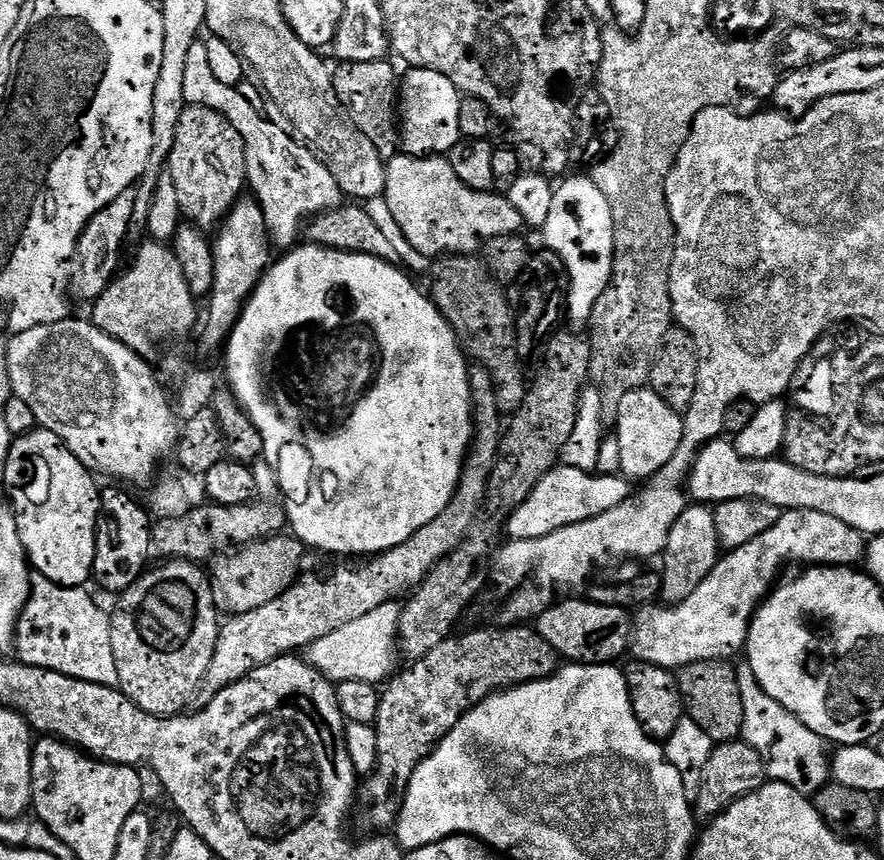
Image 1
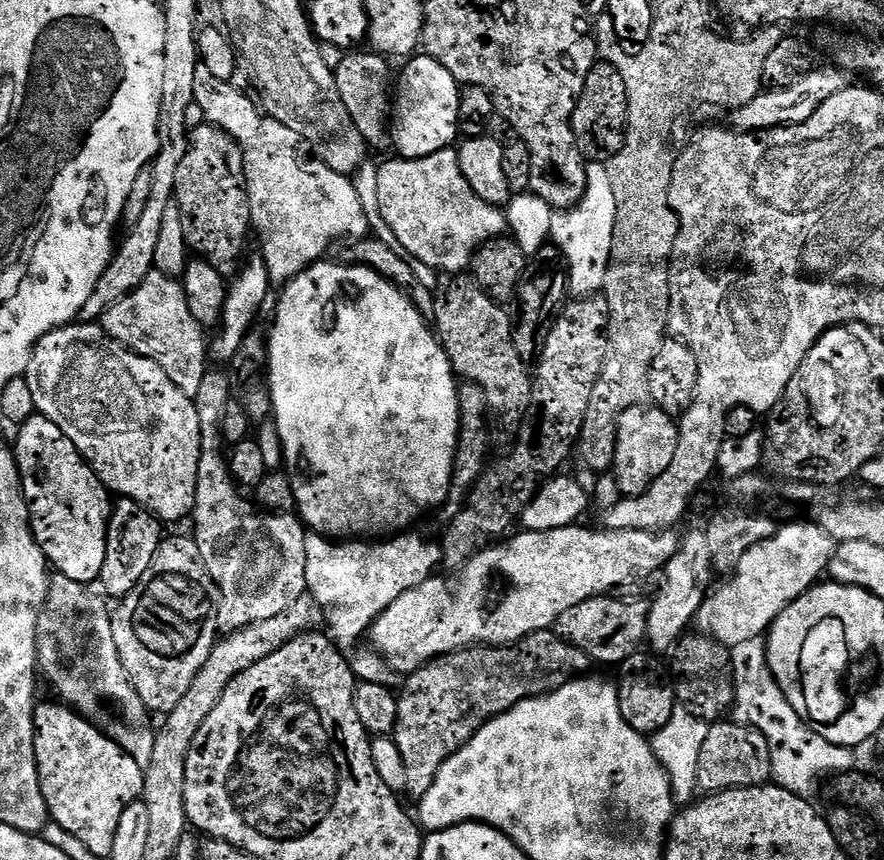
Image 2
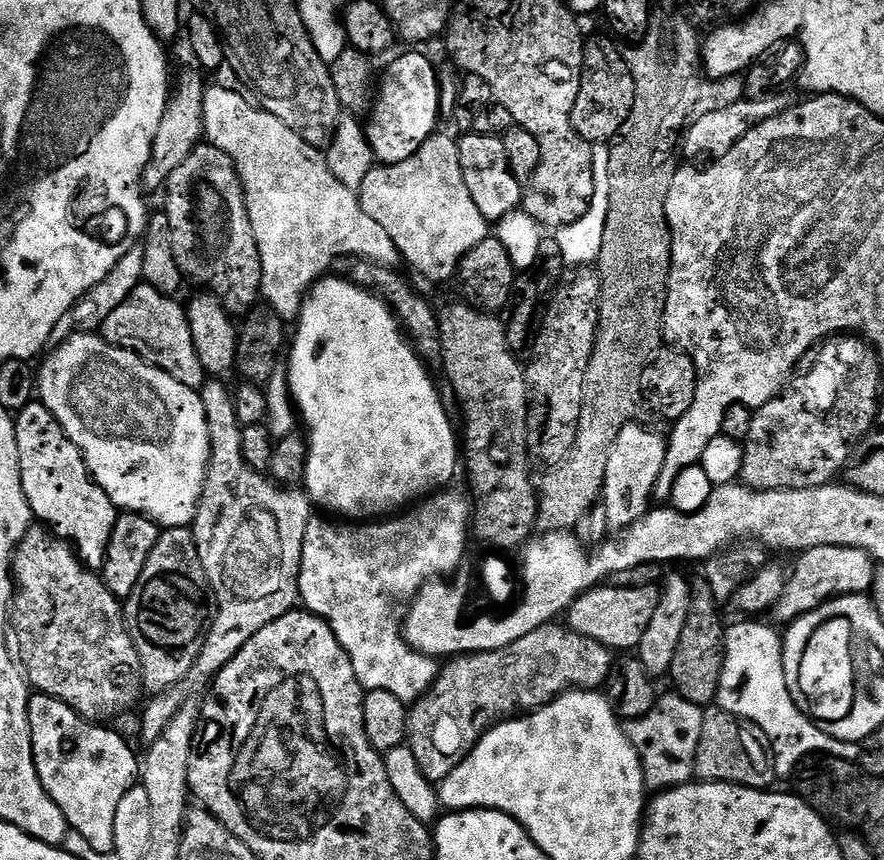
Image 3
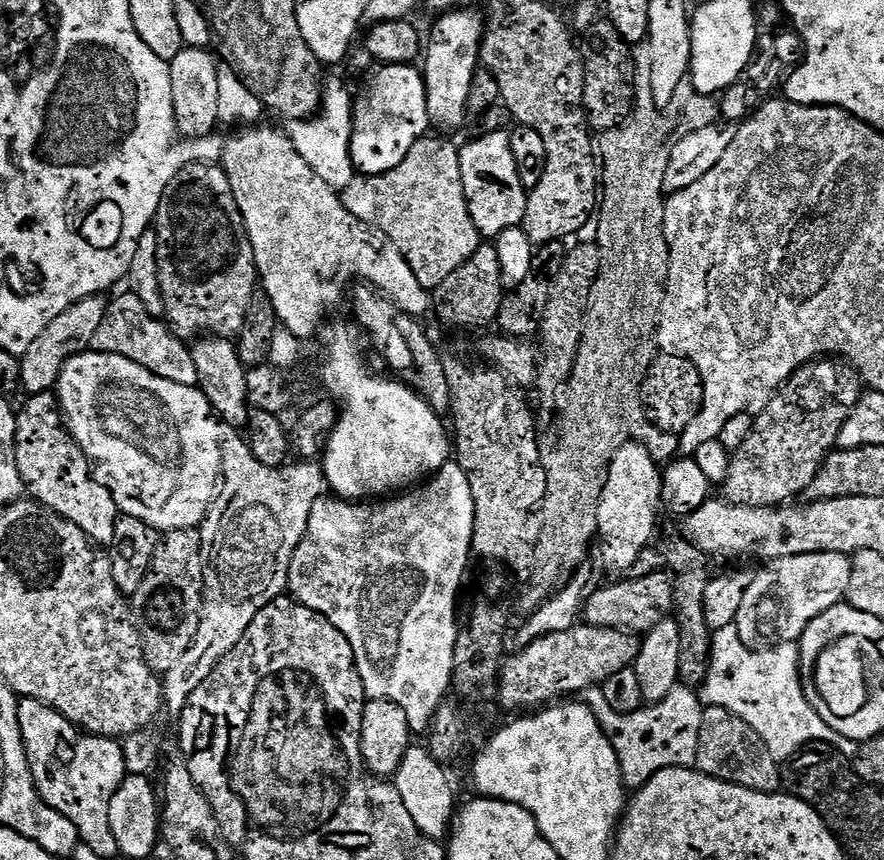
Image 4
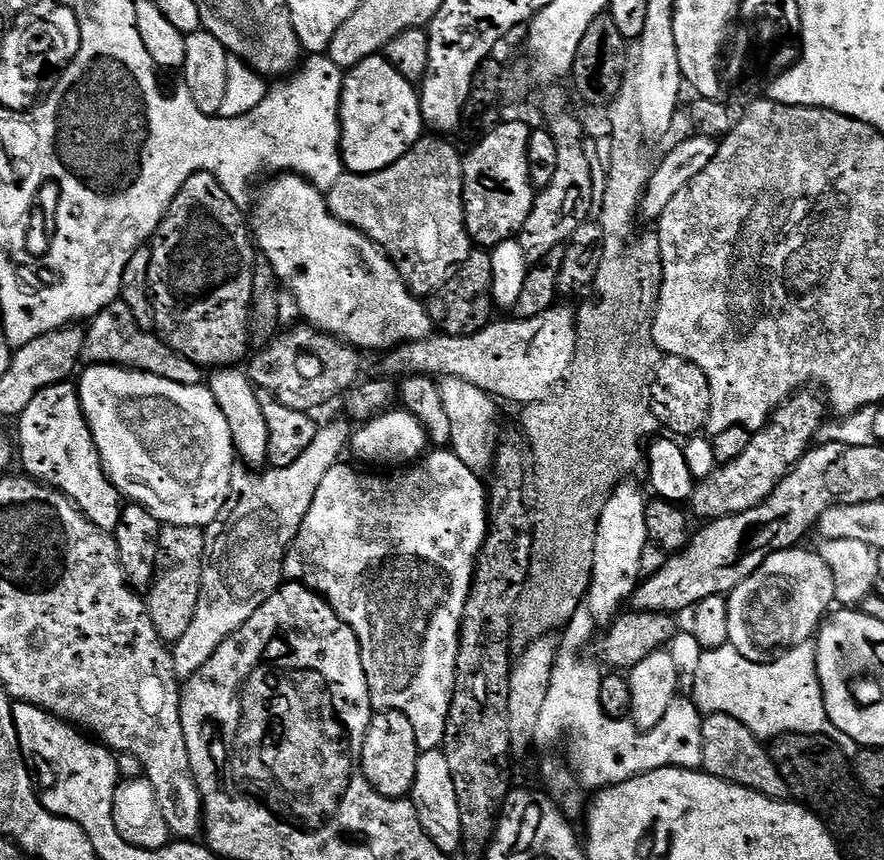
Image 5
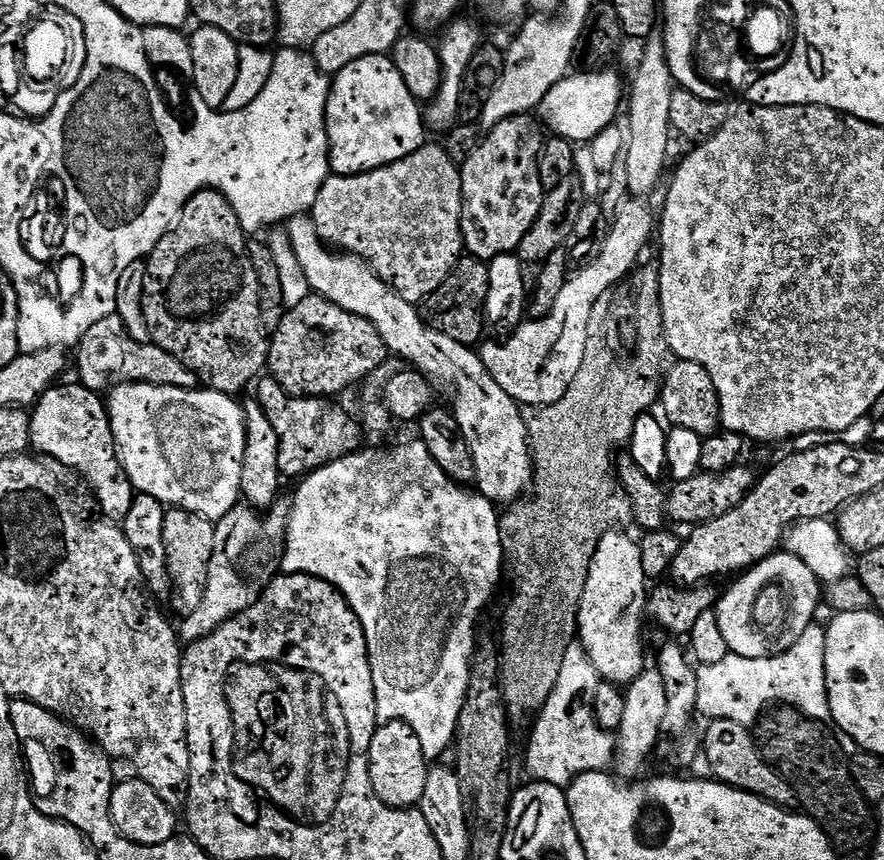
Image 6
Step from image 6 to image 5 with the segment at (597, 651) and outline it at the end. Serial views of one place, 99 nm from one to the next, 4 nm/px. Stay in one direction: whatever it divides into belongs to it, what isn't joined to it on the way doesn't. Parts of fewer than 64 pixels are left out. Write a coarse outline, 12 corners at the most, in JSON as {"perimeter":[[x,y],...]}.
{"perimeter":[[625,482],[600,515],[586,607],[607,626],[649,544],[646,495]]}

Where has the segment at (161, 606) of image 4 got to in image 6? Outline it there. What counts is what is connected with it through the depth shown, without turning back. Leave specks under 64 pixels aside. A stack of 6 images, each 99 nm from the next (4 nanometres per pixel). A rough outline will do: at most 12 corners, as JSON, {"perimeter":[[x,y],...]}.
{"perimeter":[[169,507],[162,522],[172,604],[202,602],[216,525]]}

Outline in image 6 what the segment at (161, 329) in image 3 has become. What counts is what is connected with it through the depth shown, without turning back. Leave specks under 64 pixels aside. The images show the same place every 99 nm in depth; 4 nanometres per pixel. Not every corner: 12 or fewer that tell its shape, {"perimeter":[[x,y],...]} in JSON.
{"perimeter":[[105,314],[75,352],[79,383],[195,389],[193,372]]}

